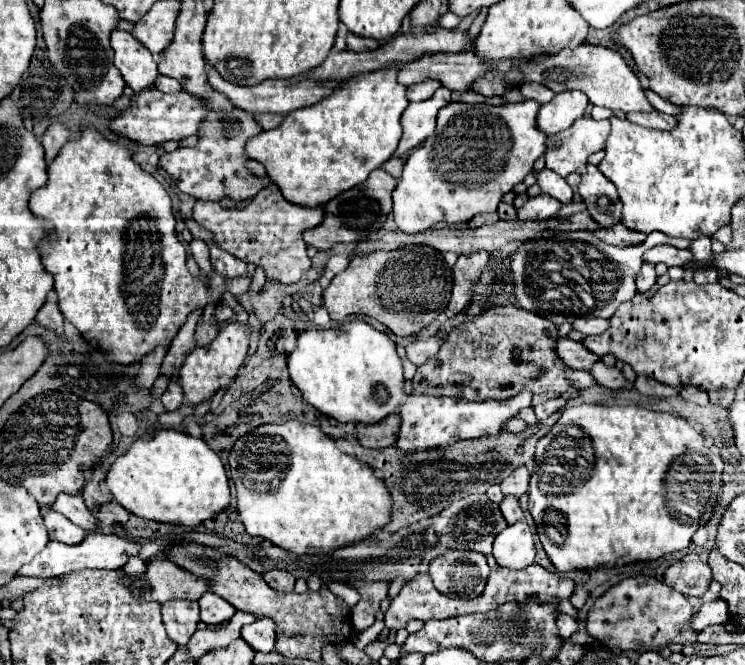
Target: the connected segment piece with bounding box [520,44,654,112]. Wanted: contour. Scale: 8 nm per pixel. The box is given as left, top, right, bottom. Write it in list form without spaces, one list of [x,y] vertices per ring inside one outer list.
[[[582,44],[574,50],[564,50],[556,56],[548,56],[548,58],[540,58],[540,60],[534,60],[534,64],[530,62],[520,62],[520,72],[524,74],[524,78],[528,82],[538,82],[538,84],[544,84],[546,88],[554,90],[556,94],[558,92],[566,92],[566,90],[580,90],[584,92],[590,102],[594,106],[604,106],[604,108],[610,108],[610,110],[622,110],[622,112],[650,112],[654,110],[652,104],[648,102],[646,94],[644,94],[644,88],[636,76],[636,72],[626,64],[626,60],[622,58],[622,54],[618,50],[612,50],[612,48],[604,48],[604,46],[594,46],[594,44]]]

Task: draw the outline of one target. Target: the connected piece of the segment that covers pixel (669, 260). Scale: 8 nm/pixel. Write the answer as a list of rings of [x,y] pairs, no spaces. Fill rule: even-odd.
[[[658,244],[644,252],[644,262],[664,262],[666,266],[684,266],[692,260],[692,252],[688,248],[676,248],[672,244]]]

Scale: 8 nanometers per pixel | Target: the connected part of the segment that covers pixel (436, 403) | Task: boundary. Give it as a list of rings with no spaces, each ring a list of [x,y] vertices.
[[[528,390],[518,392],[510,400],[452,400],[446,396],[430,396],[430,394],[410,394],[406,402],[400,406],[400,436],[396,446],[402,452],[422,452],[430,448],[450,448],[458,440],[474,440],[482,436],[496,436],[504,432],[504,424],[514,418],[522,408],[528,408],[532,402],[532,394]]]

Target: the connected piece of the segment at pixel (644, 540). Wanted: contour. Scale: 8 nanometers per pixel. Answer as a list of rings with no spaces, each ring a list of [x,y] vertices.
[[[580,404],[580,406],[566,408],[562,412],[560,420],[552,426],[552,430],[536,446],[536,458],[534,458],[530,490],[528,490],[528,496],[530,496],[528,510],[534,518],[536,532],[544,546],[544,552],[548,554],[548,558],[556,566],[556,570],[558,572],[592,570],[598,566],[614,568],[614,566],[626,566],[632,562],[658,560],[662,556],[688,548],[690,538],[692,538],[694,530],[698,528],[698,524],[682,524],[682,520],[678,520],[678,516],[674,516],[674,512],[670,512],[670,504],[666,504],[666,472],[670,472],[670,480],[682,480],[682,504],[678,504],[678,508],[694,508],[694,504],[690,504],[690,492],[686,492],[686,488],[706,488],[706,484],[714,484],[714,480],[718,480],[718,472],[714,472],[714,464],[694,464],[694,460],[690,460],[690,456],[694,456],[694,452],[698,452],[698,456],[710,456],[710,448],[704,446],[704,438],[680,416],[666,414],[666,412],[652,412],[652,410],[646,410],[636,404],[628,404],[628,406]]]

